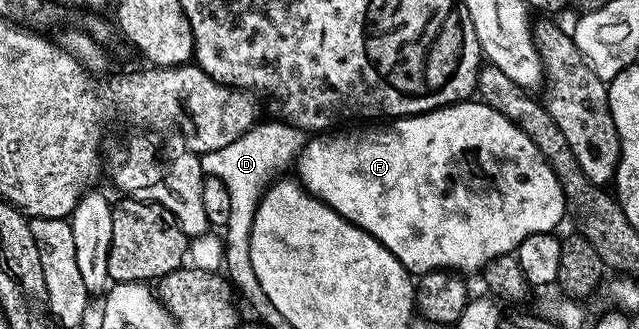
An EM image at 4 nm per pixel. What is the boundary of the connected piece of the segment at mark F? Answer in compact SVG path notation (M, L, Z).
M466 100L463 102L456 102L450 106L441 106L438 110L429 110L425 114L411 114L407 118L395 118L392 119L388 124L380 130L380 125L373 124L370 130L349 130L346 134L337 134L332 138L332 133L321 132L316 136L310 137L304 148L301 150L301 155L296 160L295 171L297 170L296 177L299 179L302 186L313 194L320 202L326 202L330 208L335 212L339 212L339 216L343 216L348 220L348 222L355 222L358 226L363 227L367 233L371 236L375 236L375 240L379 240L384 244L384 246L393 255L400 260L404 265L406 270L412 272L414 275L420 276L427 273L428 270L451 270L457 272L466 272L465 270L477 270L480 271L489 261L491 261L495 256L503 256L504 254L511 254L516 251L517 245L519 245L523 240L527 240L527 236L532 234L548 234L550 232L556 231L557 225L561 222L561 217L565 218L567 211L565 206L565 196L564 192L561 191L561 186L559 180L556 178L555 172L552 170L551 164L540 154L539 147L536 147L532 143L531 139L520 130L519 127L514 124L507 115L500 115L494 108L491 108L487 103L480 100Z

